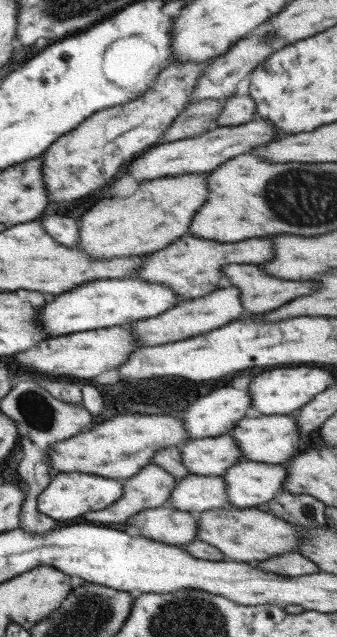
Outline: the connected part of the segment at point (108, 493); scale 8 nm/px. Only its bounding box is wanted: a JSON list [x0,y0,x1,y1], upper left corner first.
[37,474,122,520]

